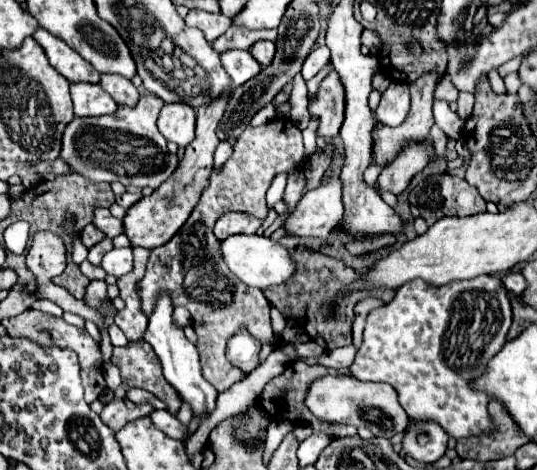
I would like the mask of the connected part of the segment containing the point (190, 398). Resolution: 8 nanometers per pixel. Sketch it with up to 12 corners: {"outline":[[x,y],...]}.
{"outline":[[169,293],[157,297],[145,341],[165,379],[205,419],[217,389],[197,347],[173,321]]}

